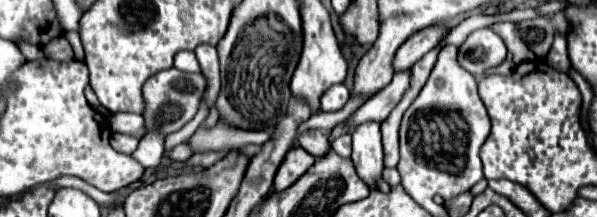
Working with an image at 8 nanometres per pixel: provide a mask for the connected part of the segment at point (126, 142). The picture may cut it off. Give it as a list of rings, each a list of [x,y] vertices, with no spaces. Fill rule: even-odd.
[[[114,134],[112,140],[110,140],[110,144],[112,144],[118,152],[122,152],[122,154],[132,154],[132,152],[136,150],[136,146],[138,146],[138,138],[126,136],[126,134]]]

